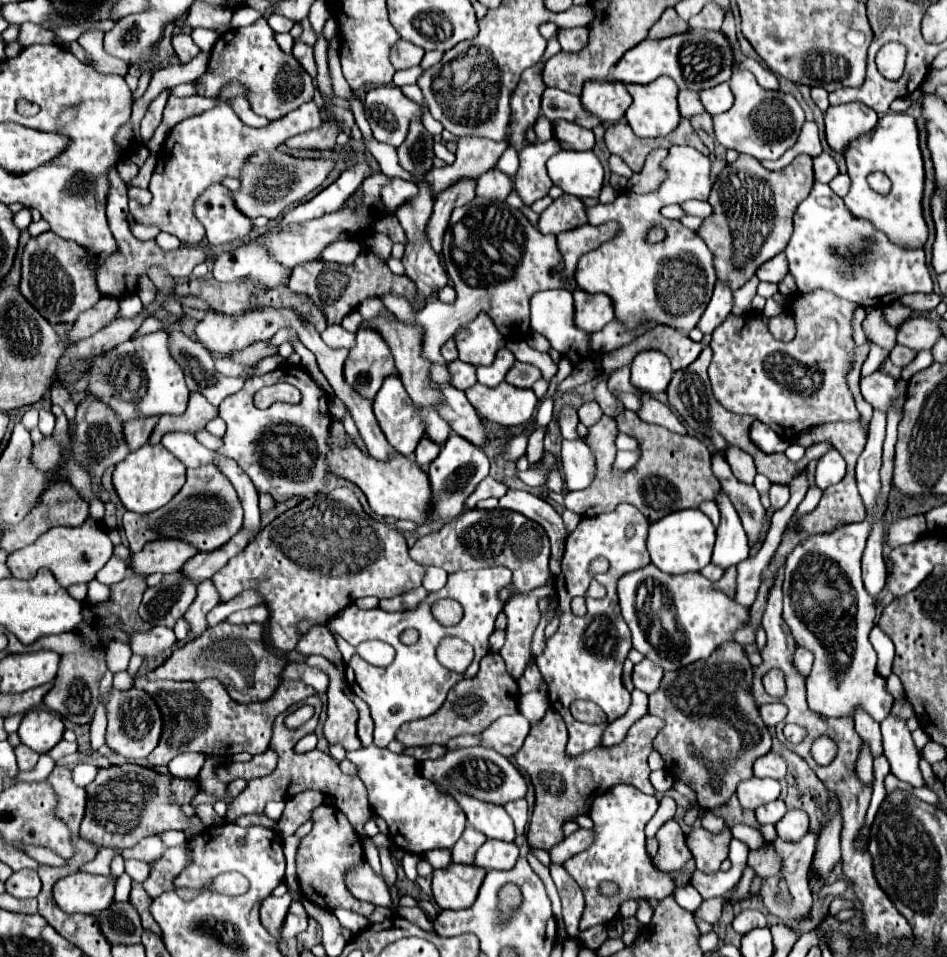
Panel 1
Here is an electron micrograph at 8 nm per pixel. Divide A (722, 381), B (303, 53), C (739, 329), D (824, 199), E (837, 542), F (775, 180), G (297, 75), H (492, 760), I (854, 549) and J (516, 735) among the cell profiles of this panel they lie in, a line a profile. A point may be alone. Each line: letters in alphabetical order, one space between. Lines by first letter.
A C
B
D
E I
F
G
H
J

